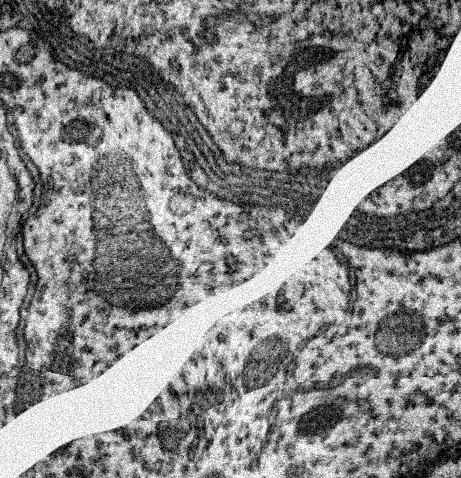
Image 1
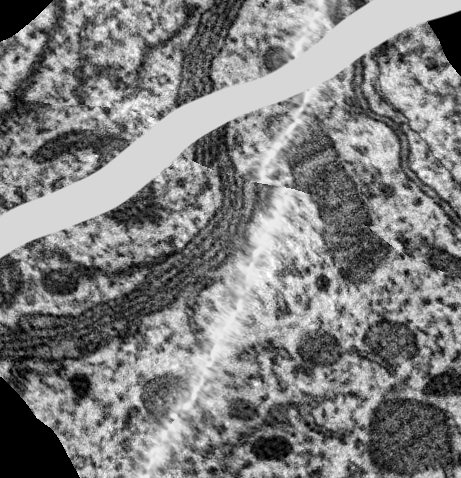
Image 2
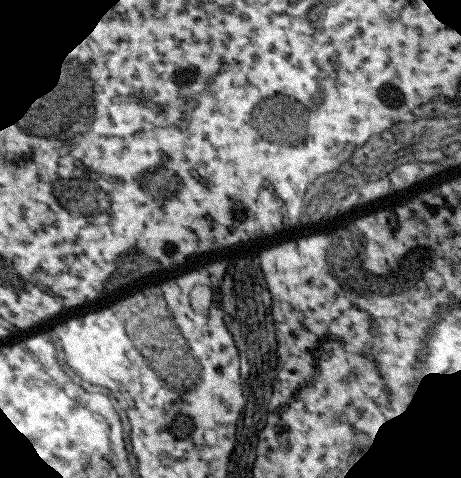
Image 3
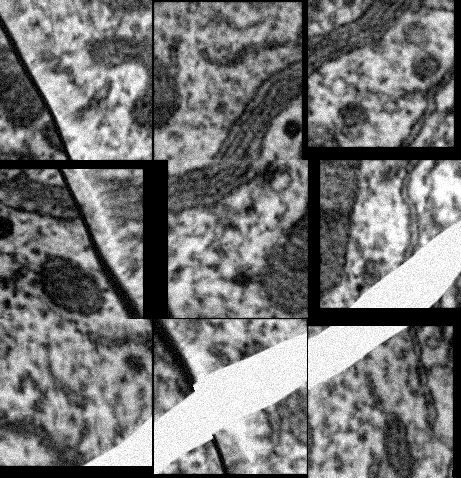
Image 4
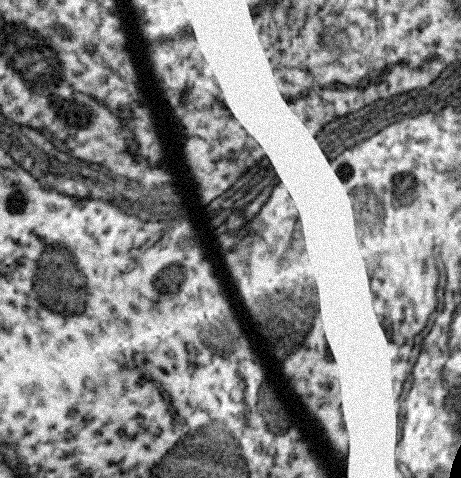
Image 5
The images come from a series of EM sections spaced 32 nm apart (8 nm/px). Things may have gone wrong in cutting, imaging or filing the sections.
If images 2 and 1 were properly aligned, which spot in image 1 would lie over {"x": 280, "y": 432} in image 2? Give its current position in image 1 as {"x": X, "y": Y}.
{"x": 301, "y": 412}

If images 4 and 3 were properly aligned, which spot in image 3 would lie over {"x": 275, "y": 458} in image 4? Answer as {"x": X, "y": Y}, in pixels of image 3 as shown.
{"x": 62, "y": 146}

